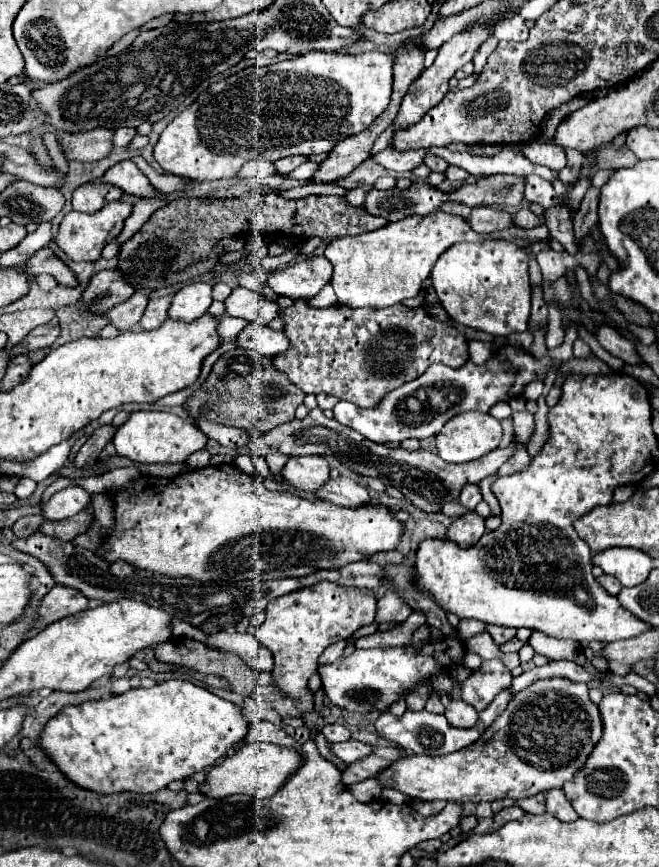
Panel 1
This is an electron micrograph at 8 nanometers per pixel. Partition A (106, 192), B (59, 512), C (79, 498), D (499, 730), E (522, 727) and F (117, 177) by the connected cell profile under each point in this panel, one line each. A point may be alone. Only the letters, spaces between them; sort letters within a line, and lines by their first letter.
A
B C
D E
F

